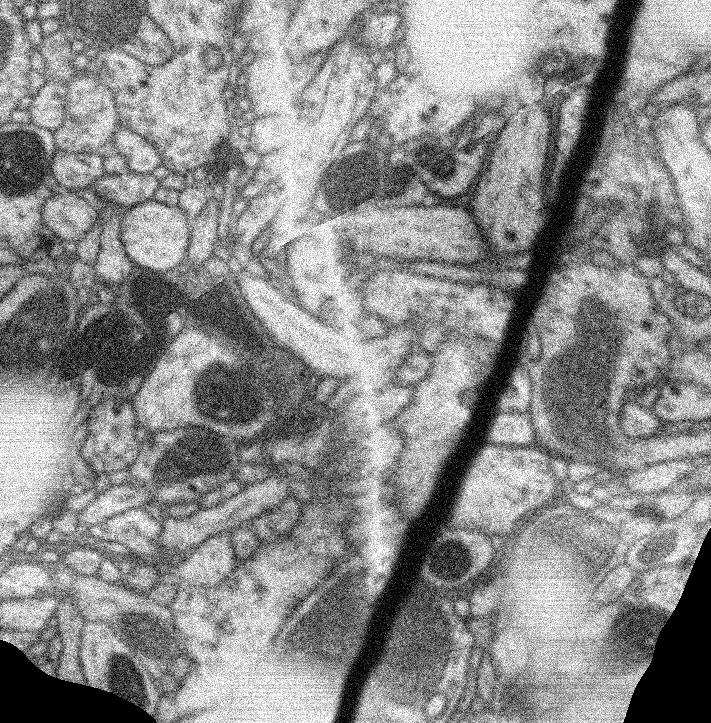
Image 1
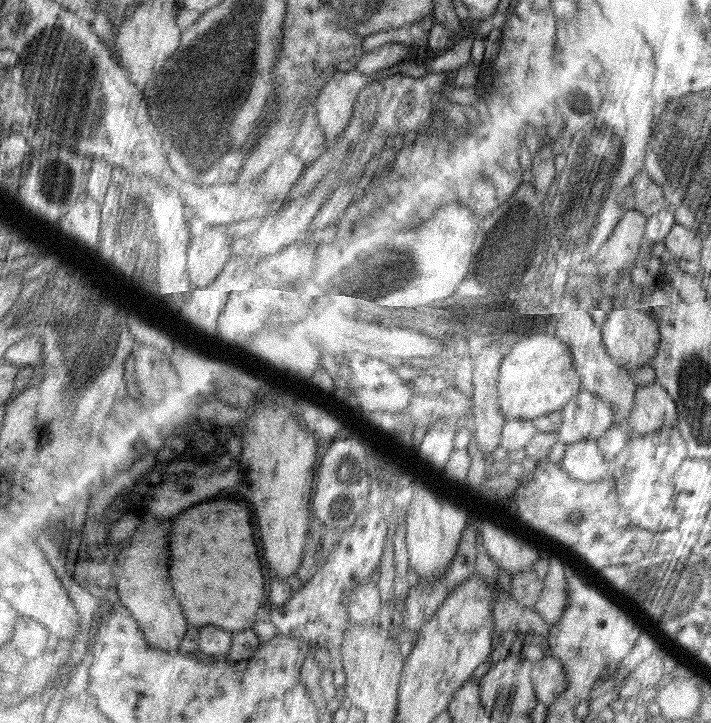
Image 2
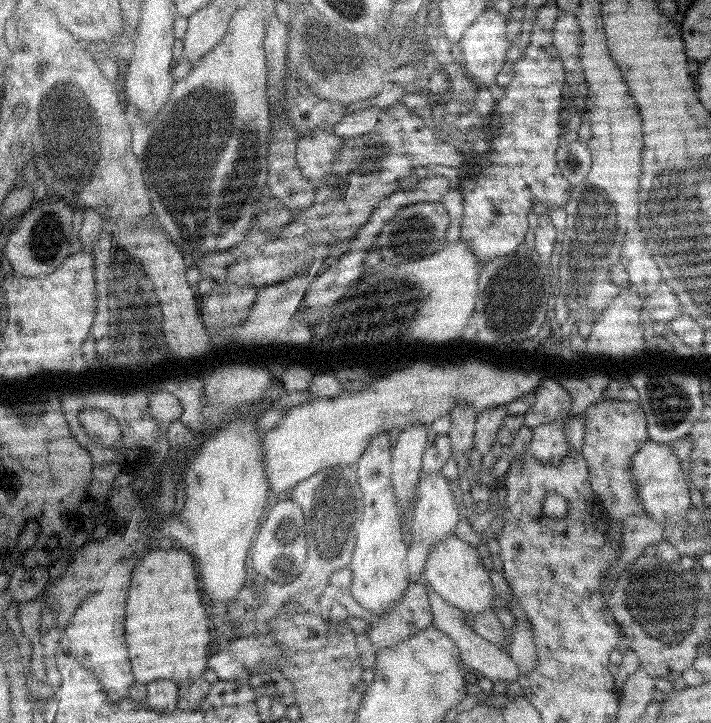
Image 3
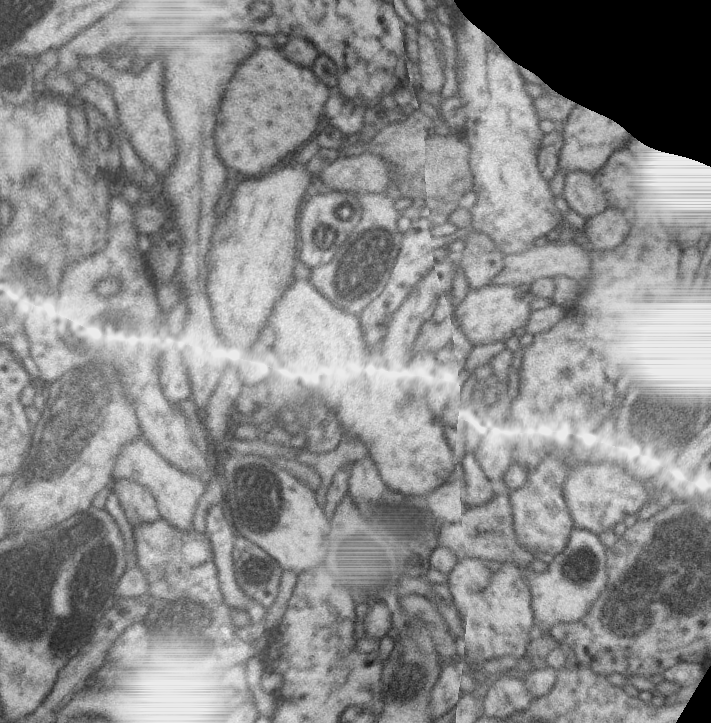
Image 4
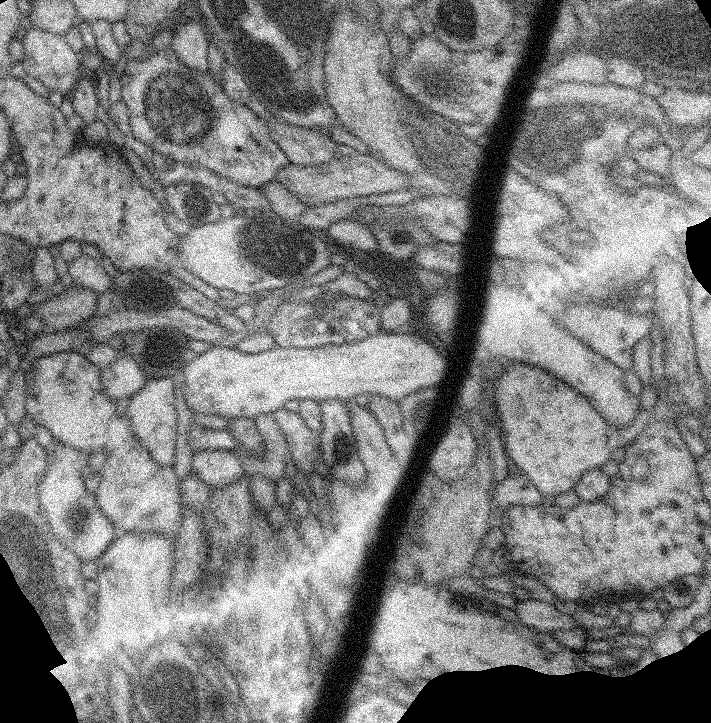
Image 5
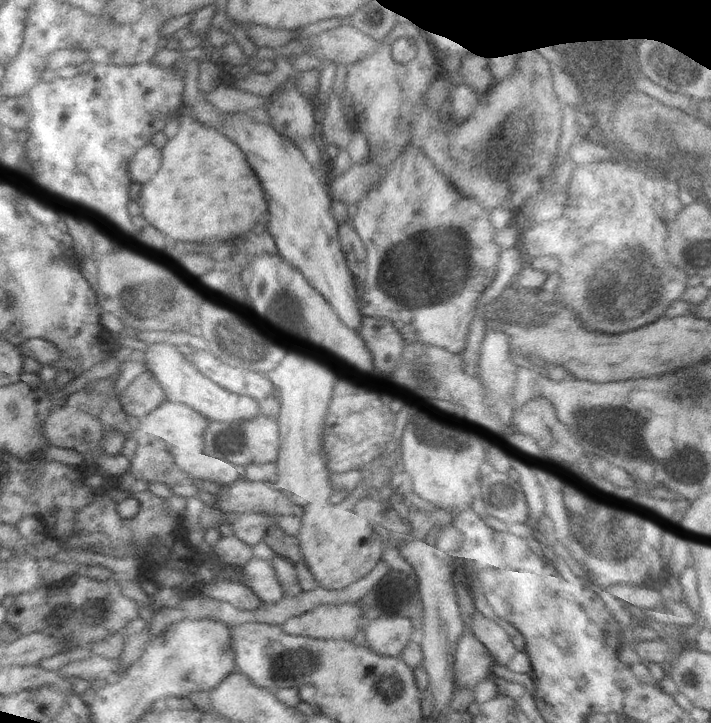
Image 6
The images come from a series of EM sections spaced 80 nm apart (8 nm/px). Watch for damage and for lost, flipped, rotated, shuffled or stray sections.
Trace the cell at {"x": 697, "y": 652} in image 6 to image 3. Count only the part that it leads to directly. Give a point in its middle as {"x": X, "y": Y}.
{"x": 485, "y": 46}

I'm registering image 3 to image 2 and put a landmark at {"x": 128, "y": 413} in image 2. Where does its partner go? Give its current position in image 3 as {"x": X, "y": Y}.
{"x": 82, "y": 459}

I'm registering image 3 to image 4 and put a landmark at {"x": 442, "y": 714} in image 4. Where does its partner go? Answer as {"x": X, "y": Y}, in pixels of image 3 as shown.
{"x": 640, "y": 209}

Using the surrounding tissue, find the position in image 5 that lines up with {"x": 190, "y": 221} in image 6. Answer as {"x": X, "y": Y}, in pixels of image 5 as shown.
{"x": 527, "y": 448}

